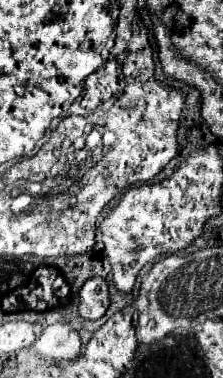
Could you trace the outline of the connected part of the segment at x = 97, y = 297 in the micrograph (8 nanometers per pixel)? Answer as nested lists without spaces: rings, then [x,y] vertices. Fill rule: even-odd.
[[[89,278],[79,294],[79,314],[85,320],[97,320],[105,314],[109,306],[109,292],[107,282],[103,278]]]

